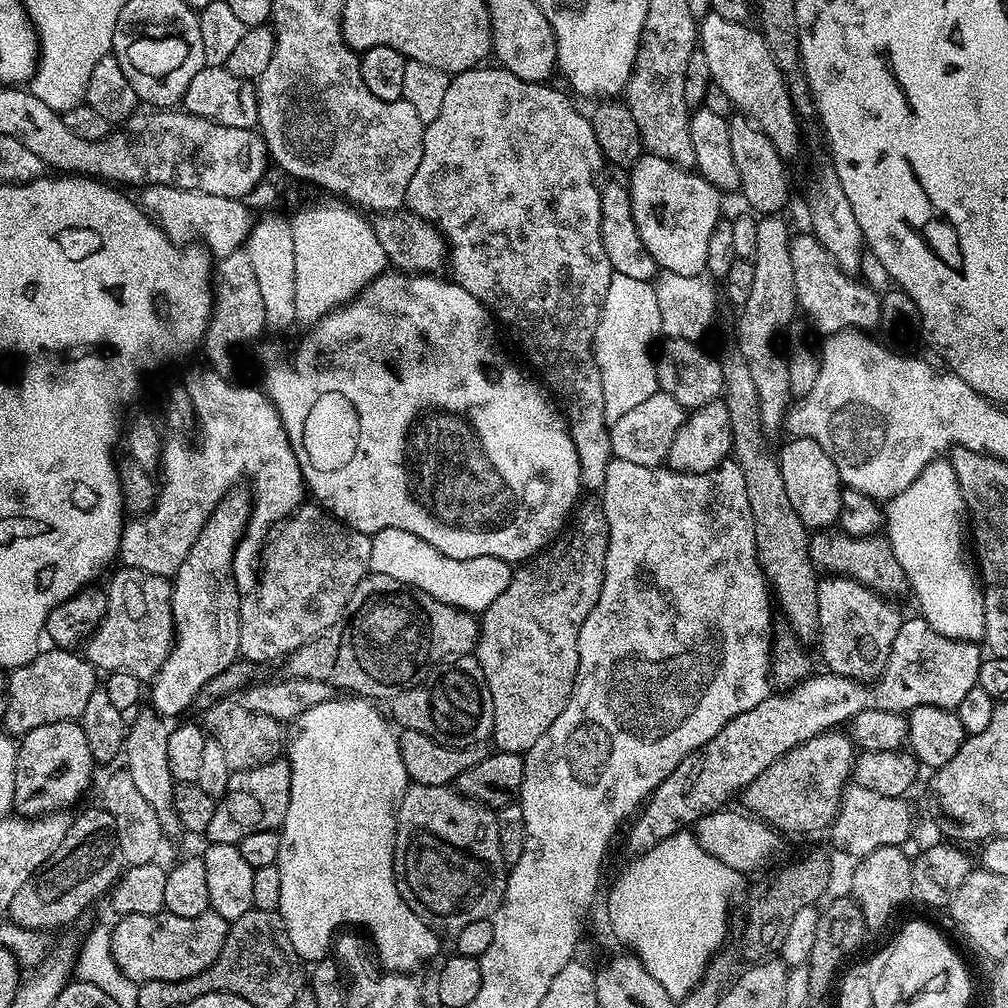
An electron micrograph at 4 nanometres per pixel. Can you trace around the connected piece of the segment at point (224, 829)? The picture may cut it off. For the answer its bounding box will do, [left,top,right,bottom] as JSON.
[206,758,287,845]

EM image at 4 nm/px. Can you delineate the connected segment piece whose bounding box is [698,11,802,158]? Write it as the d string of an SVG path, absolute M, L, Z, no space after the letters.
M714 11L701 19L698 24L698 50L706 54L706 66L710 66L712 83L718 89L724 91L724 96L732 104L737 104L743 115L751 118L756 127L763 130L766 138L774 142L778 154L785 158L796 156L800 152L800 124L801 117L796 115L796 108L792 105L792 99L788 93L788 82L779 66L774 62L770 54L770 46L766 46L764 36L755 27L748 28L747 23L739 24L722 18Z

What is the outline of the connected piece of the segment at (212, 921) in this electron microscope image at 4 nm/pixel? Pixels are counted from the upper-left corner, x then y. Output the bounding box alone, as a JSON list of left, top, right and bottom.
[110,910,230,985]

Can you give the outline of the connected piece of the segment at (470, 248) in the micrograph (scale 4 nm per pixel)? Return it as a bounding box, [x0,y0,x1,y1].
[404,66,614,490]

